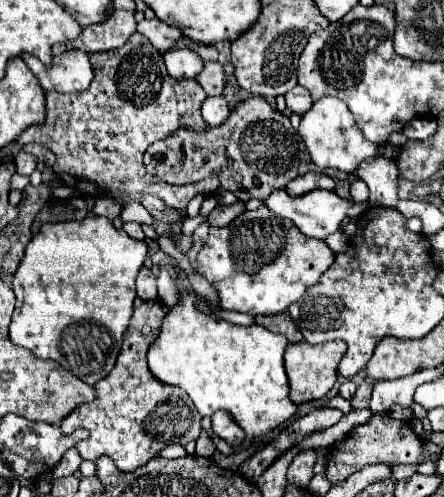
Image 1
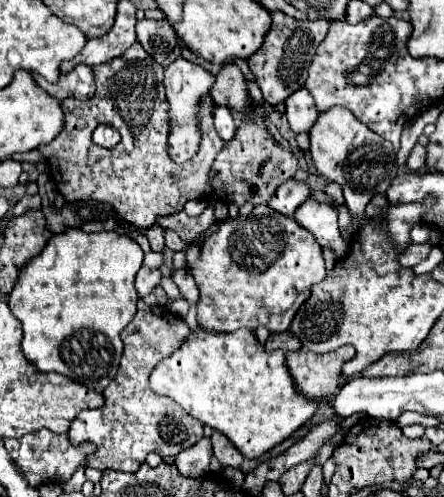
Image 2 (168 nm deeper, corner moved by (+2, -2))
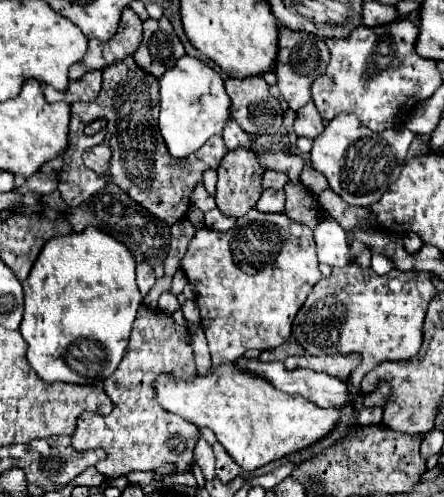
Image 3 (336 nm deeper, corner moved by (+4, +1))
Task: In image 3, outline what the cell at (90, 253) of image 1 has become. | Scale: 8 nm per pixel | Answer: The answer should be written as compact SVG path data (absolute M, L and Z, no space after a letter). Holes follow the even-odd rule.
M85 228L79 234L57 236L43 246L43 252L33 264L27 280L23 280L25 312L21 320L21 334L27 342L27 362L45 382L73 382L103 386L103 380L115 372L123 352L127 348L131 324L137 308L143 302L135 284L135 258L119 240L99 232L97 228Z

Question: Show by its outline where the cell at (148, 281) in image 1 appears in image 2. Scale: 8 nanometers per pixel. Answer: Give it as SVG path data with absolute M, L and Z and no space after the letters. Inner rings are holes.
M141 267L139 273L137 273L137 279L135 279L135 287L137 287L137 293L139 297L145 297L149 295L161 281L161 271L159 269L149 269L149 267Z

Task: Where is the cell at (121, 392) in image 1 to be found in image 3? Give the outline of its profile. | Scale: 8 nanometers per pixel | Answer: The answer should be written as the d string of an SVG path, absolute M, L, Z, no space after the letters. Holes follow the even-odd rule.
M141 306L133 322L127 352L119 368L105 380L105 392L115 404L113 412L103 418L93 412L83 412L73 432L73 448L103 448L107 458L95 464L95 468L111 478L133 470L153 470L161 480L175 468L189 470L193 460L193 448L199 440L199 428L161 408L155 402L153 382L159 372L173 372L177 378L195 376L195 360L191 348L191 336L185 326L175 324L173 316Z

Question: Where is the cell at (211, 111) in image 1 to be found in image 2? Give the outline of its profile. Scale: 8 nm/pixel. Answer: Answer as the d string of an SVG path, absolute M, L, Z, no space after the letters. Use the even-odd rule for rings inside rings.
M215 107L213 117L215 117L215 129L221 135L221 139L231 141L235 131L237 131L237 127L233 123L233 117L231 117L231 111L227 107Z

